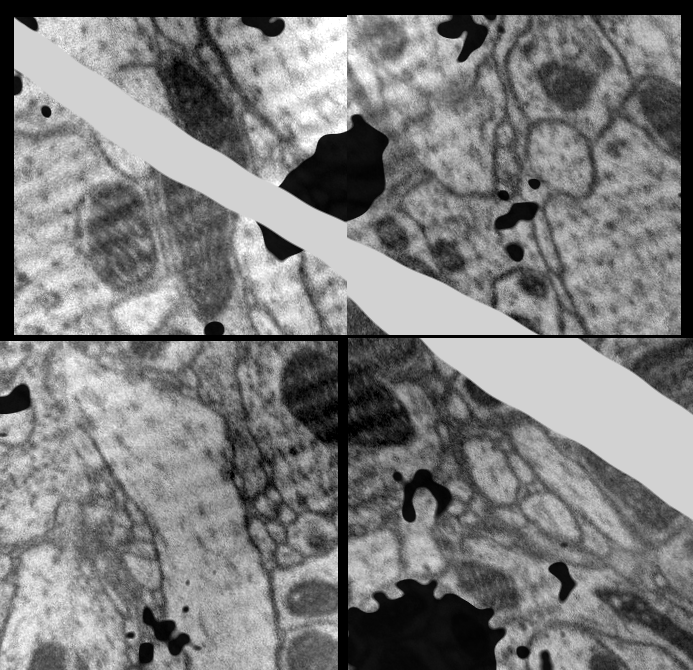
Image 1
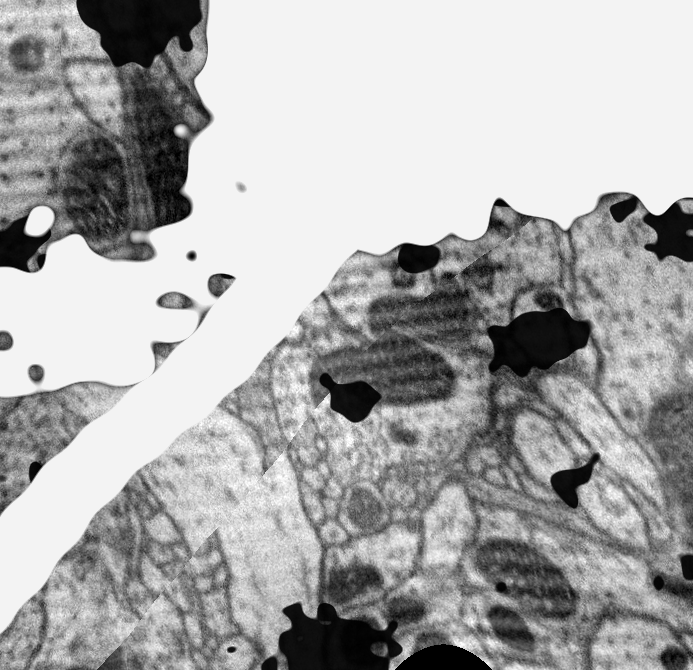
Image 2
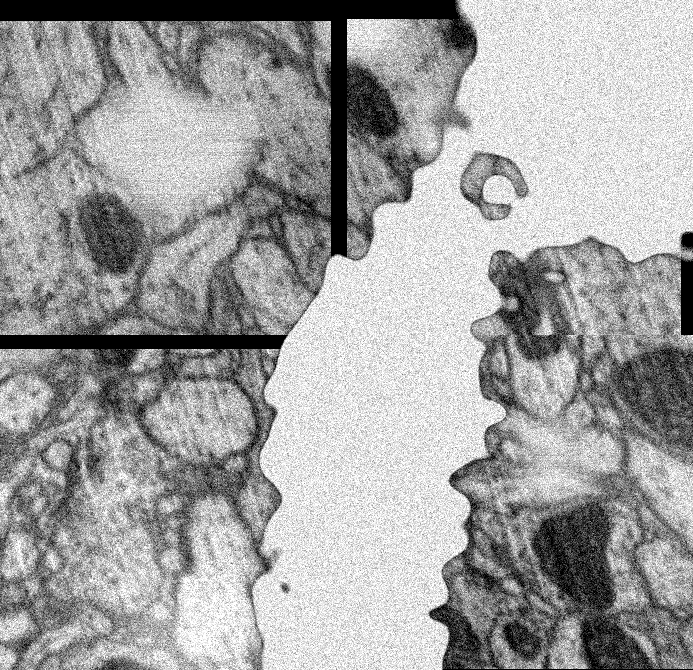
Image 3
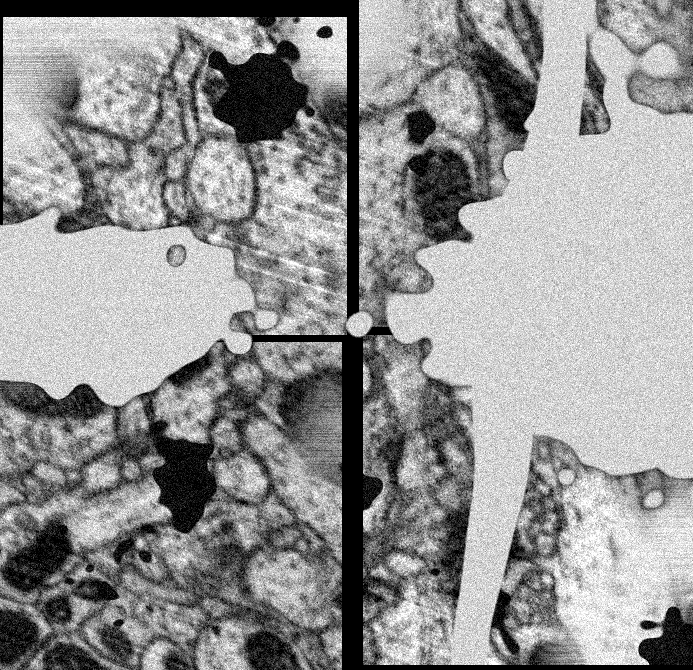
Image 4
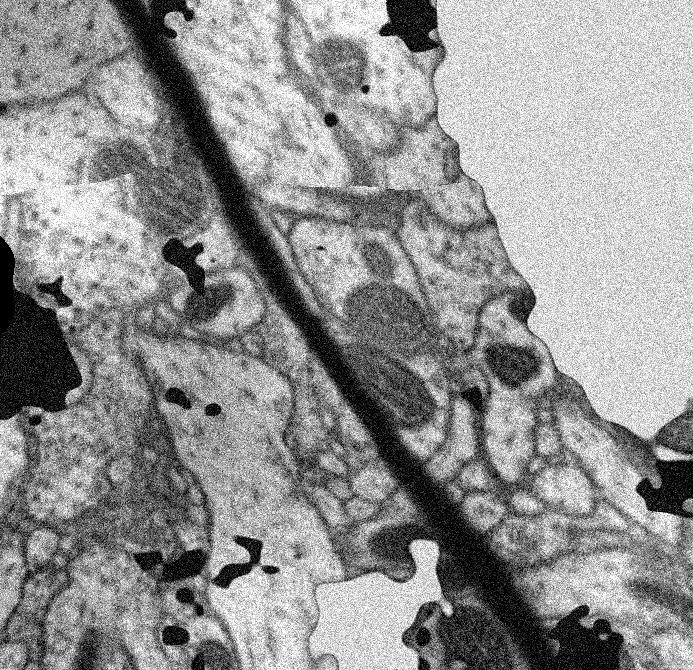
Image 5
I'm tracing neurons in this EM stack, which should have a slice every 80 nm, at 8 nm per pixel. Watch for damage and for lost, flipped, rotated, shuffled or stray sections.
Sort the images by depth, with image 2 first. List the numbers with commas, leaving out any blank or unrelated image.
2, 1, 5, 4, 3

